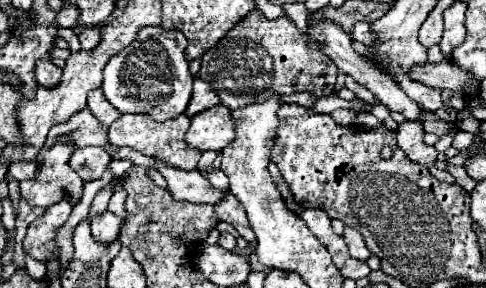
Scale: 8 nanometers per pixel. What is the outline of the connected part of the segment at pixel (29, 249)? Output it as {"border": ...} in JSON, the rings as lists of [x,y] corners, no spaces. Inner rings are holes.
{"border":[[[59,202],[45,210],[35,222],[29,224],[27,236],[23,238],[25,254],[33,256],[35,260],[47,264],[51,258],[59,258],[59,246],[55,242],[55,232],[61,228],[71,214],[71,206],[67,202]]]}

